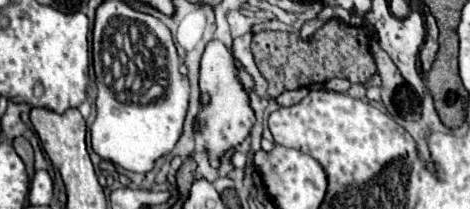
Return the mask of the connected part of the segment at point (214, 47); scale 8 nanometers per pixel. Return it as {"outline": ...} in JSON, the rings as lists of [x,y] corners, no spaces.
{"outline":[[[208,42],[202,62],[200,62],[200,112],[196,116],[196,134],[204,138],[204,146],[208,152],[208,160],[212,168],[220,166],[220,158],[242,144],[244,138],[250,136],[250,130],[256,122],[254,110],[250,106],[250,98],[240,82],[238,68],[230,50],[218,42]]]}

